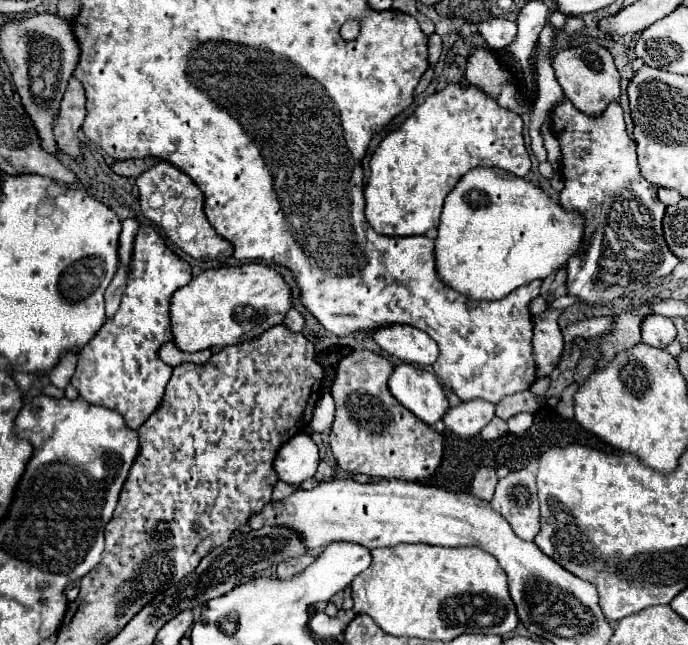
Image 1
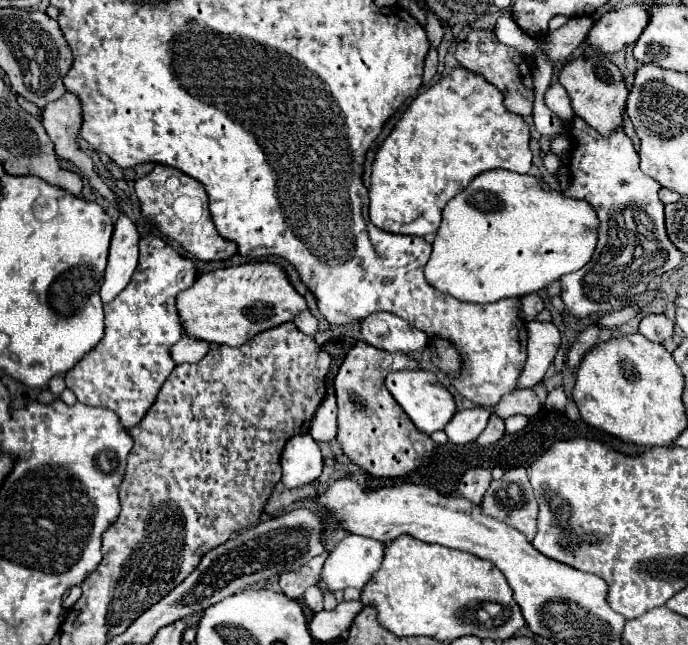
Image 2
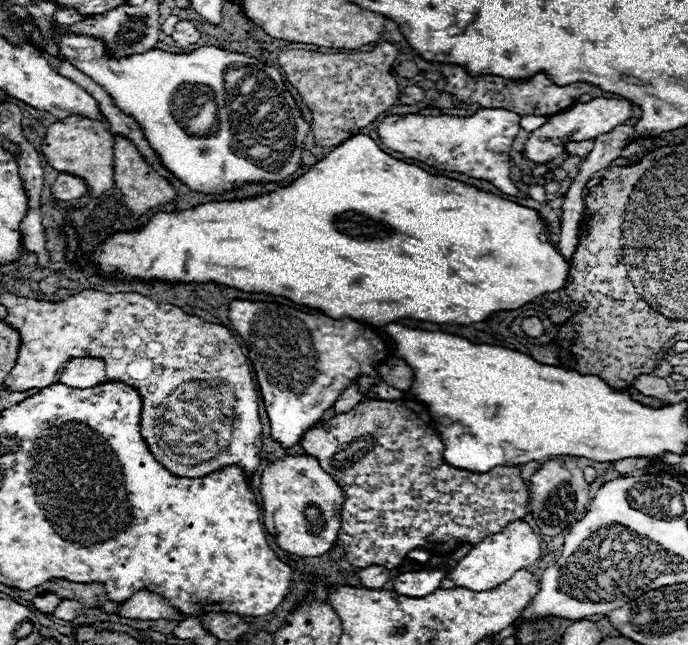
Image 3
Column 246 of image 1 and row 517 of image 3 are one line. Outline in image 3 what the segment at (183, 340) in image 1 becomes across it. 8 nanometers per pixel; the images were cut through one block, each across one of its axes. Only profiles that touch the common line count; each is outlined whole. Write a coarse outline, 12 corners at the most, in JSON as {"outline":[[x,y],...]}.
{"outline":[[310,454],[270,462],[264,526],[280,548],[334,546],[344,494]]}

